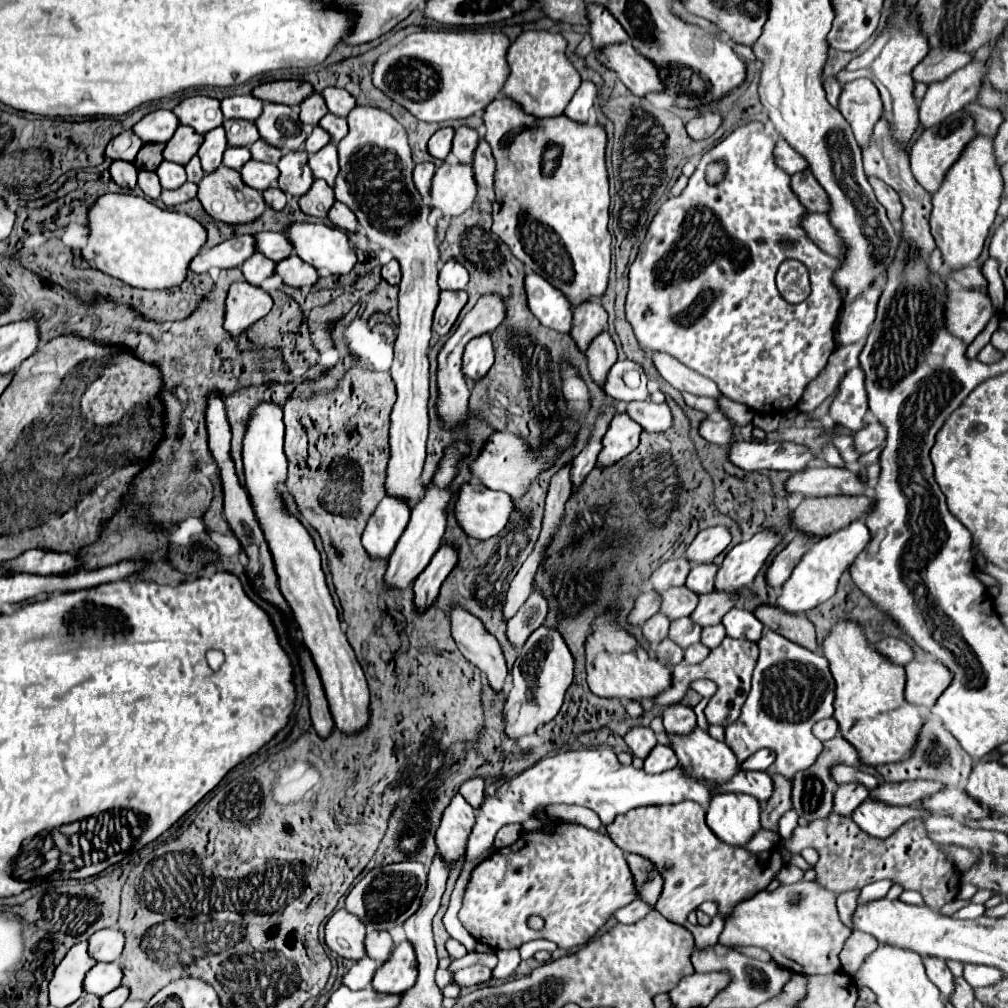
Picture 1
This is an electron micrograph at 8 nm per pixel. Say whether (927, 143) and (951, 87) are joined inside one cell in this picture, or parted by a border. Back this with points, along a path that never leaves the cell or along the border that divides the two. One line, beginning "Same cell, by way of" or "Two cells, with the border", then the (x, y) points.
Two cells, with the border (924, 129), (937, 127), (948, 116), (966, 107)

